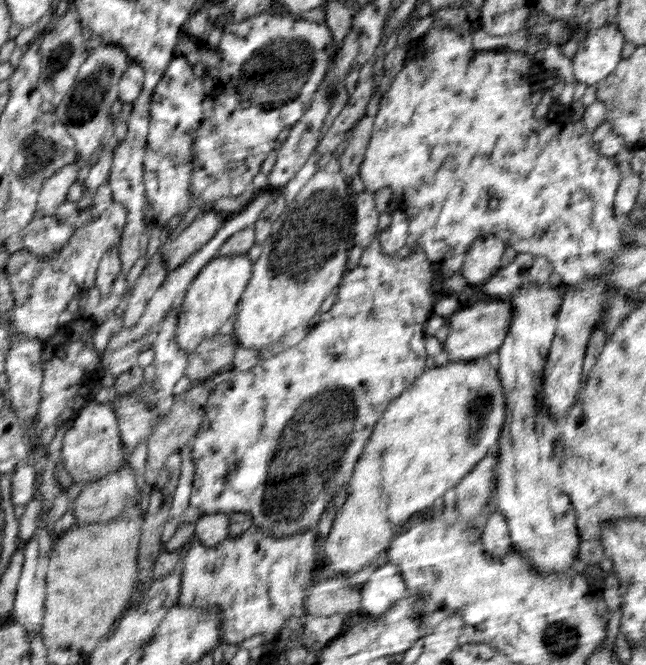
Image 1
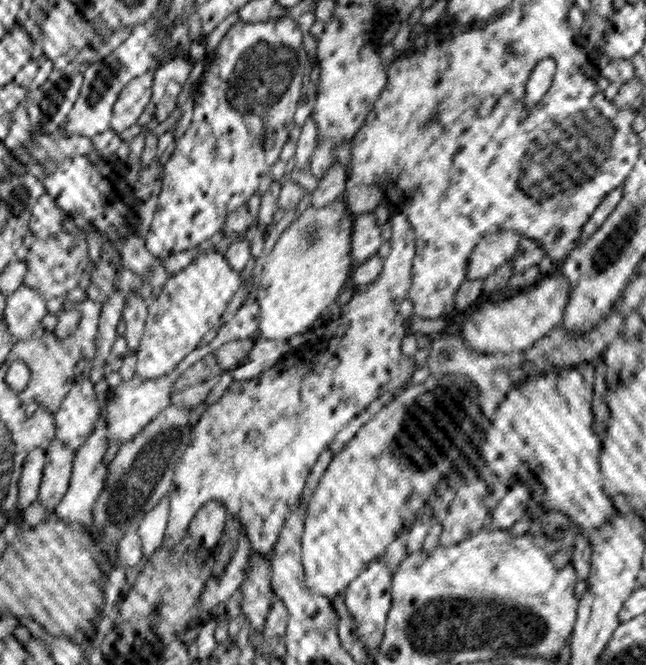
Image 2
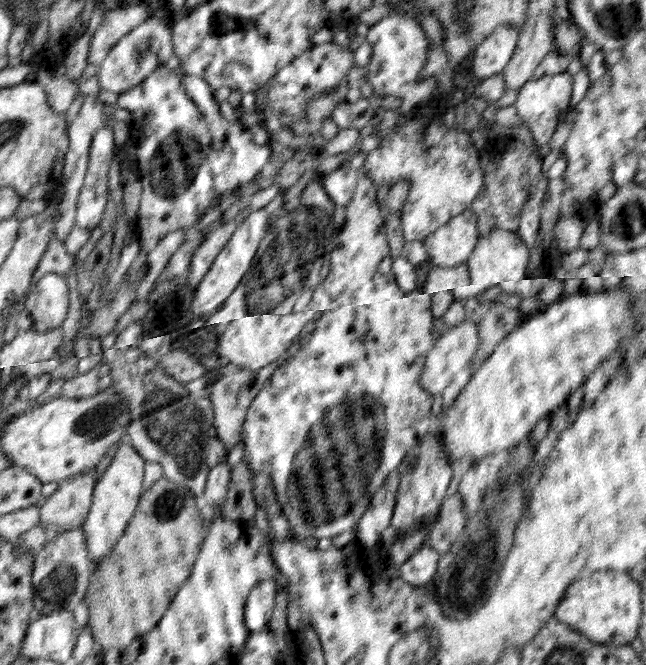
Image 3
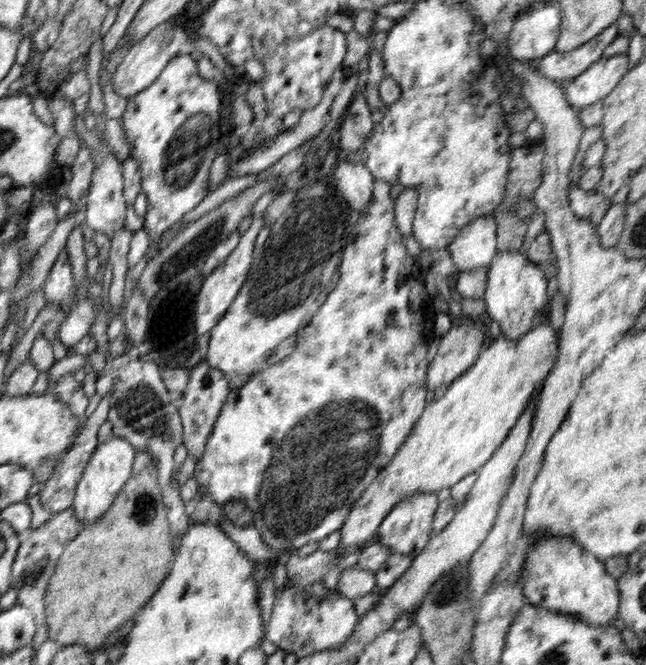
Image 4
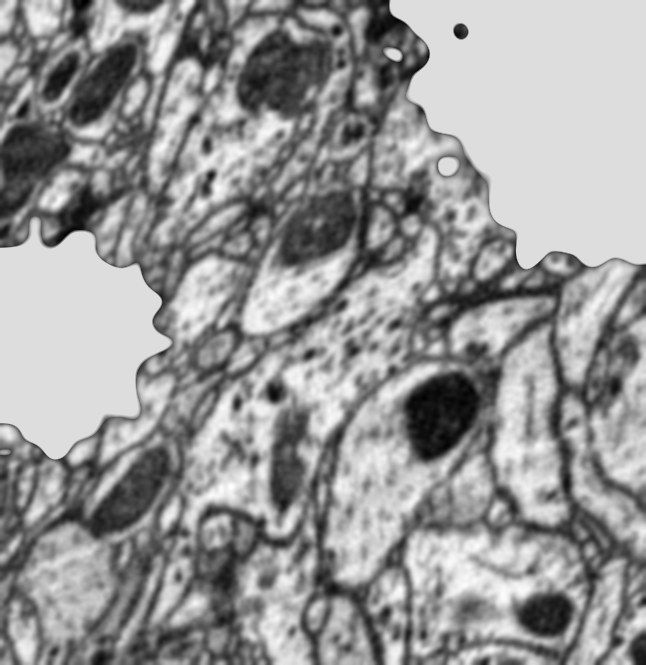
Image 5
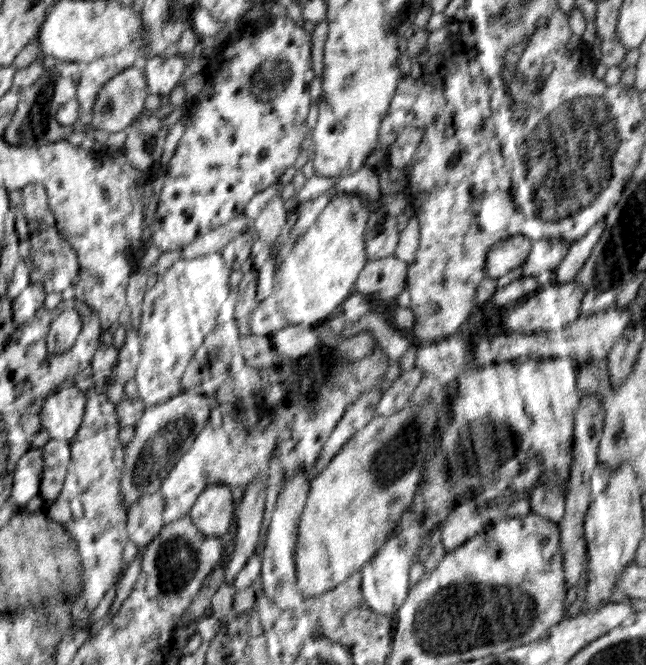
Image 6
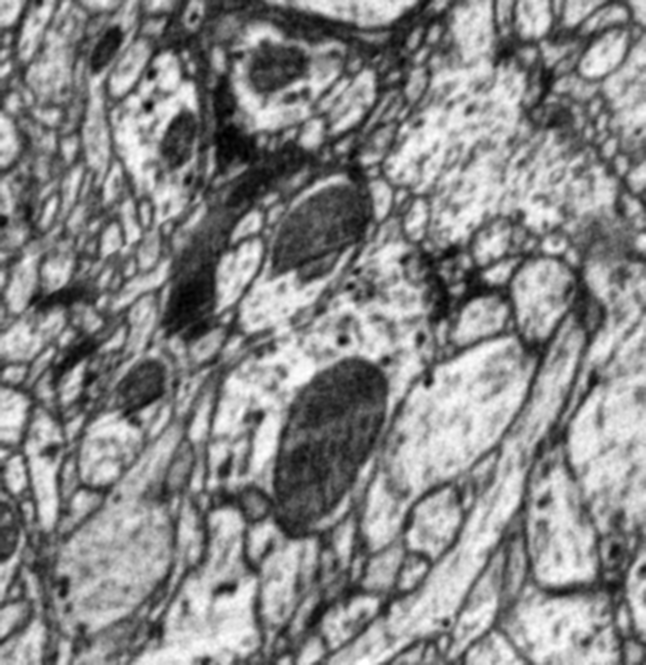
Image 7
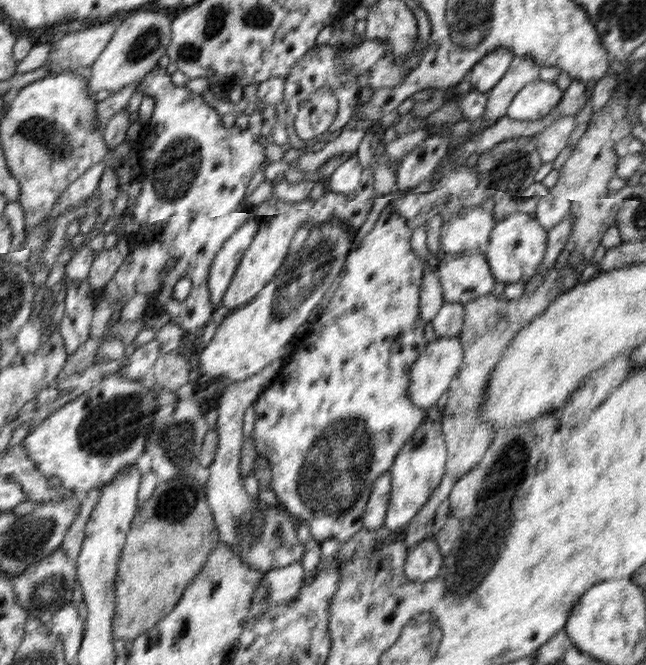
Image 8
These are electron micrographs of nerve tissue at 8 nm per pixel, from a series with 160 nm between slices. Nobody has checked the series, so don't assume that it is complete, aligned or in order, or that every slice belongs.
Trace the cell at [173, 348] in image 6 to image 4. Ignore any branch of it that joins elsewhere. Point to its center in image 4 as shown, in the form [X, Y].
[219, 291]

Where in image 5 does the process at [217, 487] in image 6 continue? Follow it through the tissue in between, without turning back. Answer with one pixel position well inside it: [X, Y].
[217, 531]

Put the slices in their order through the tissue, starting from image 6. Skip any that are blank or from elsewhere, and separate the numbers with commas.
6, 2, 5, 1, 7, 4, 3, 8

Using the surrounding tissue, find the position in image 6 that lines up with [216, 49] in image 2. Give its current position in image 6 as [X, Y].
[223, 49]

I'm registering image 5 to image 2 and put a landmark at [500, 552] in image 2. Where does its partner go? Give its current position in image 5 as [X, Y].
[507, 537]

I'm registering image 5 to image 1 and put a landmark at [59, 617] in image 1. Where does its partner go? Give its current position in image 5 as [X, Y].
[51, 617]

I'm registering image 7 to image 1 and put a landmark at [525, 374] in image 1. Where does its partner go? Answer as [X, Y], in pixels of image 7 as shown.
[537, 357]

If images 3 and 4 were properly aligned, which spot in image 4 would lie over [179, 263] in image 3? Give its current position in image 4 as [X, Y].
[185, 267]

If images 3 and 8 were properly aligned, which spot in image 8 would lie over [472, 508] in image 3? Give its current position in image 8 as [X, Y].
[469, 509]

